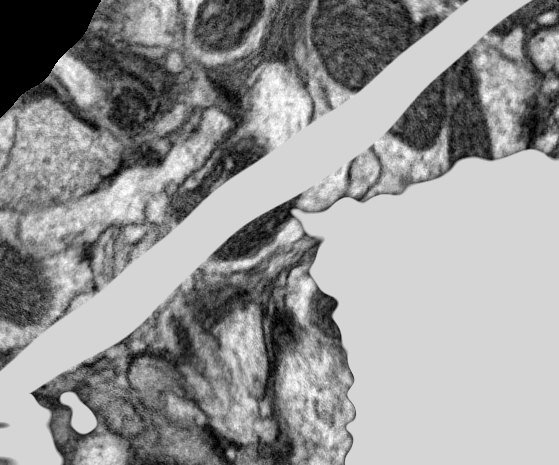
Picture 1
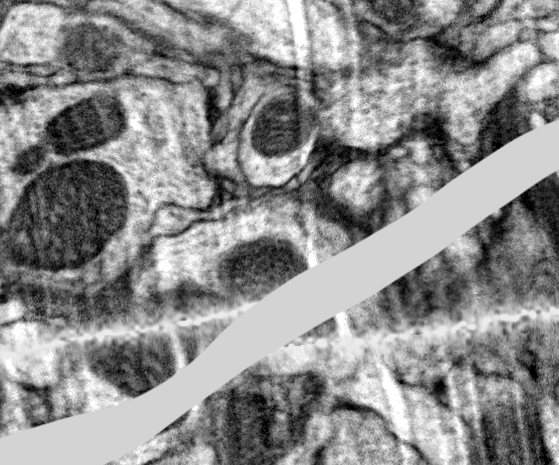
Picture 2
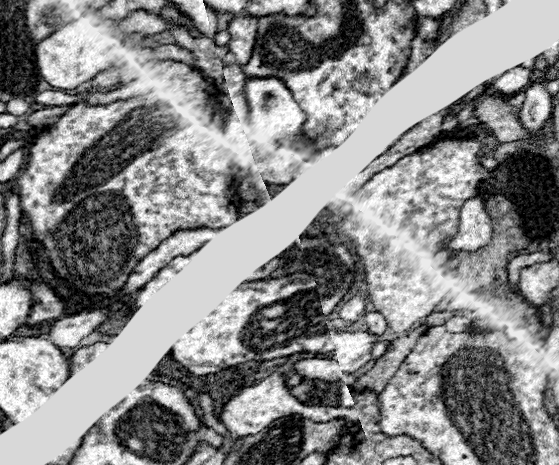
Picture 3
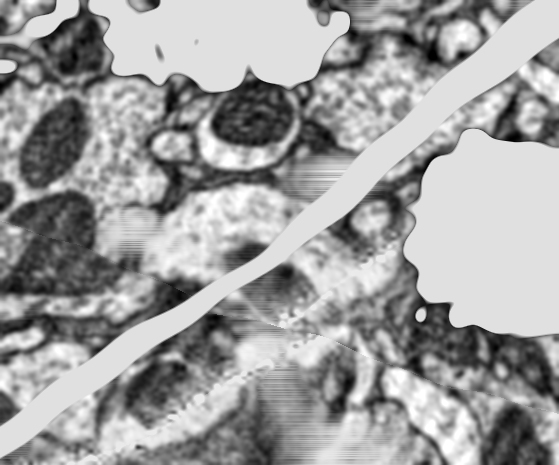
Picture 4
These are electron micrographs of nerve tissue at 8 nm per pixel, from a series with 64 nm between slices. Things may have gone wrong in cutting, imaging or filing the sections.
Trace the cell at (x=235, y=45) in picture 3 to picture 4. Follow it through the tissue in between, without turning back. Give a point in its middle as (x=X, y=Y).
(x=196, y=109)

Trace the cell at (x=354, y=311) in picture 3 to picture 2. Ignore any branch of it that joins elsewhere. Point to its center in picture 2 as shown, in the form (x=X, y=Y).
(x=344, y=360)

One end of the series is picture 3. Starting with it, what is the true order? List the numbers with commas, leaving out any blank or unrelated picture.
3, 1, 2, 4

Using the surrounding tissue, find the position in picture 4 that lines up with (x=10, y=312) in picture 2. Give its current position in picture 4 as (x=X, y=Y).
(x=39, y=336)

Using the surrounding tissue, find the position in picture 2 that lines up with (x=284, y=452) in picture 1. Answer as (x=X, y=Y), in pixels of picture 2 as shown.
(x=429, y=118)

